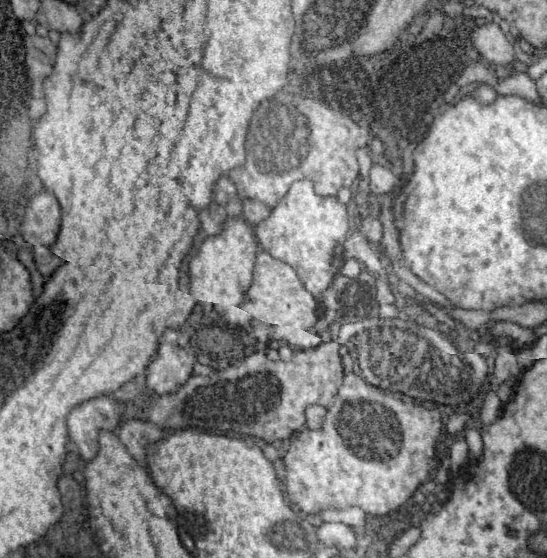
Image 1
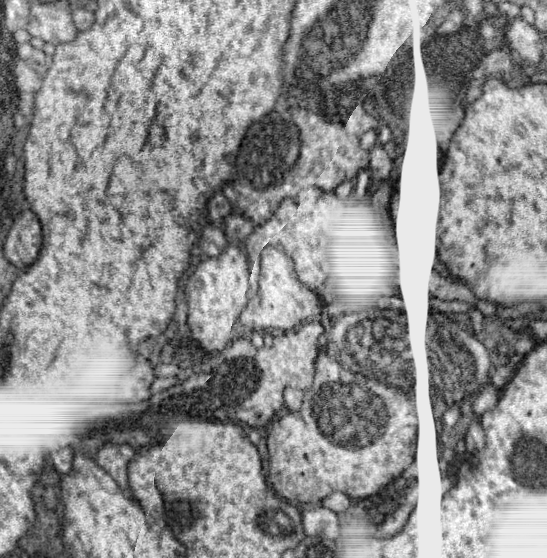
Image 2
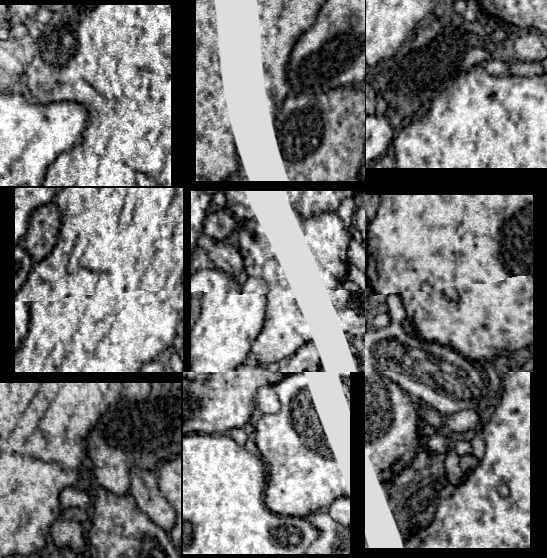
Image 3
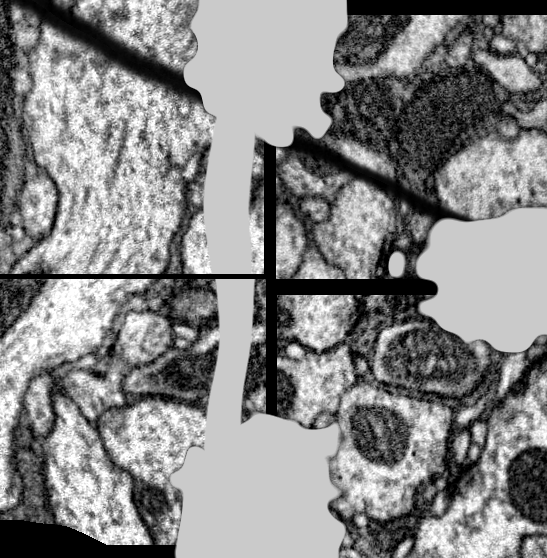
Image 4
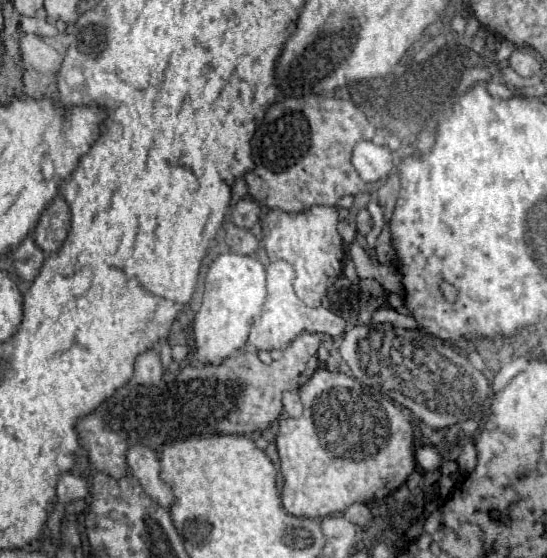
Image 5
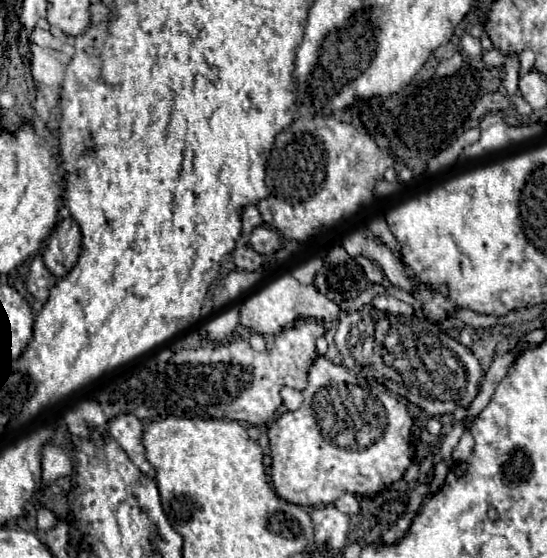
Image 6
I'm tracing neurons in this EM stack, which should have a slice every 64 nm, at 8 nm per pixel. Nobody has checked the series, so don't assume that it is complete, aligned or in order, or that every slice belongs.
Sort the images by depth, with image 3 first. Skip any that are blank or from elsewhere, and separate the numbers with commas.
3, 5, 6, 2, 1, 4

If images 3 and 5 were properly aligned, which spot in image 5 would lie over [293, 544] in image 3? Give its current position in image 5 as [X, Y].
[312, 546]

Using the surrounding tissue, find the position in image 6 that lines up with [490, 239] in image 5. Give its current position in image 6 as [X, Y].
[482, 223]

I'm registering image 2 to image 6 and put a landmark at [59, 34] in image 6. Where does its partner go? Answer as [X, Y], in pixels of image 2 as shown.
[39, 40]

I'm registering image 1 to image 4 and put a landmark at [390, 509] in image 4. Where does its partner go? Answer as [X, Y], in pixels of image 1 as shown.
[387, 505]

